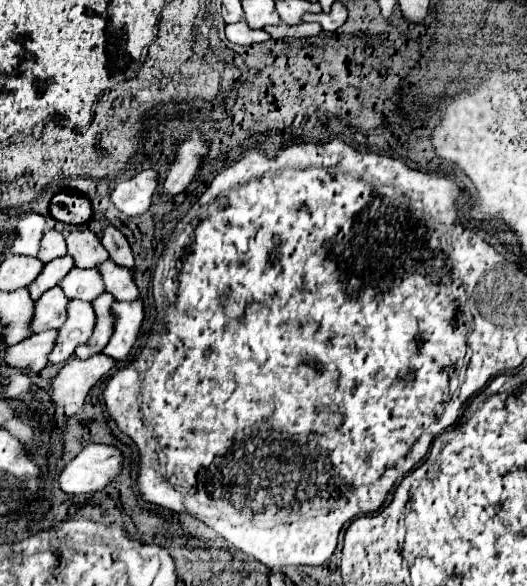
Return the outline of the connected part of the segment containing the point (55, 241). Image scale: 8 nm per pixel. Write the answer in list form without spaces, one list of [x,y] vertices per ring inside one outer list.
[[[48,230],[44,232],[44,238],[42,238],[42,246],[40,246],[40,252],[38,252],[38,258],[42,262],[50,262],[58,256],[66,256],[68,254],[68,248],[66,248],[66,238],[62,232],[58,230]]]

